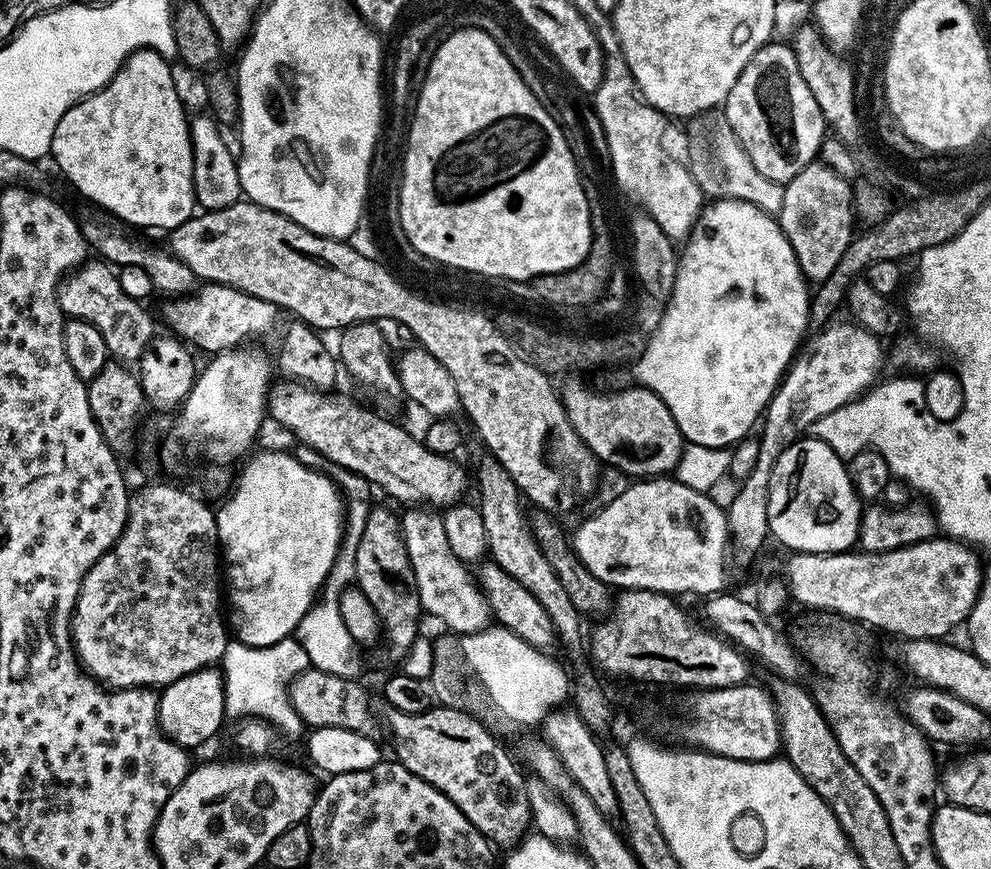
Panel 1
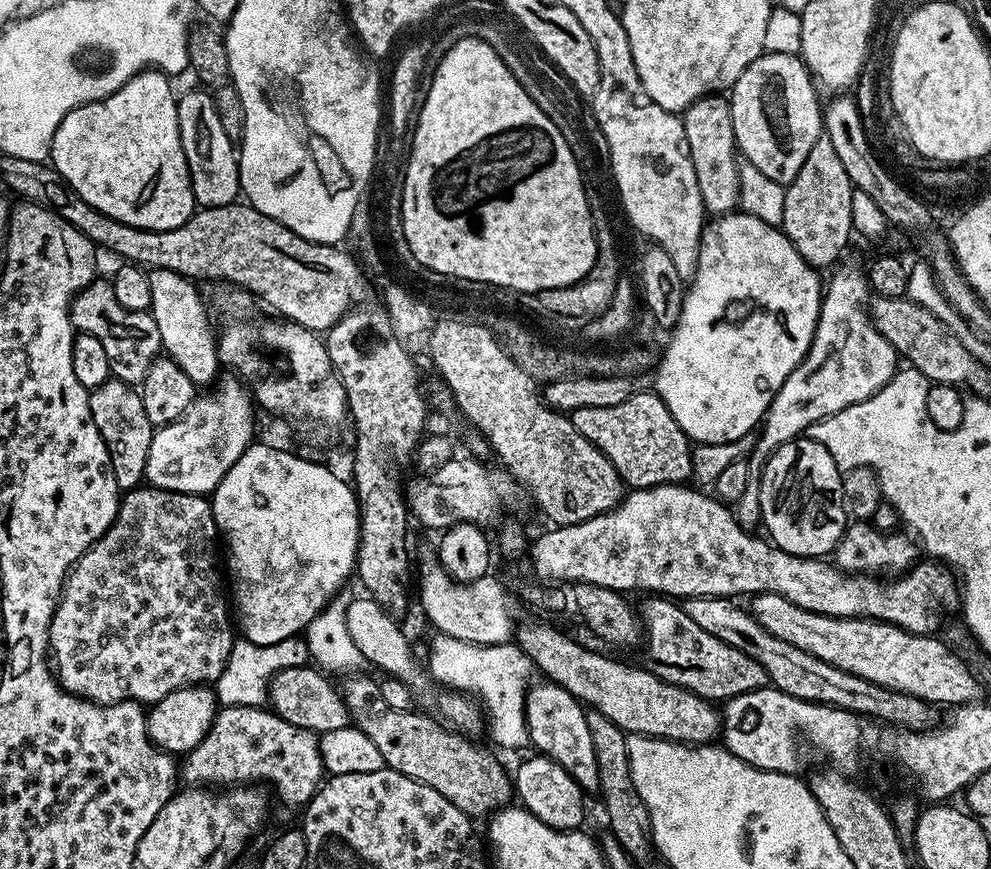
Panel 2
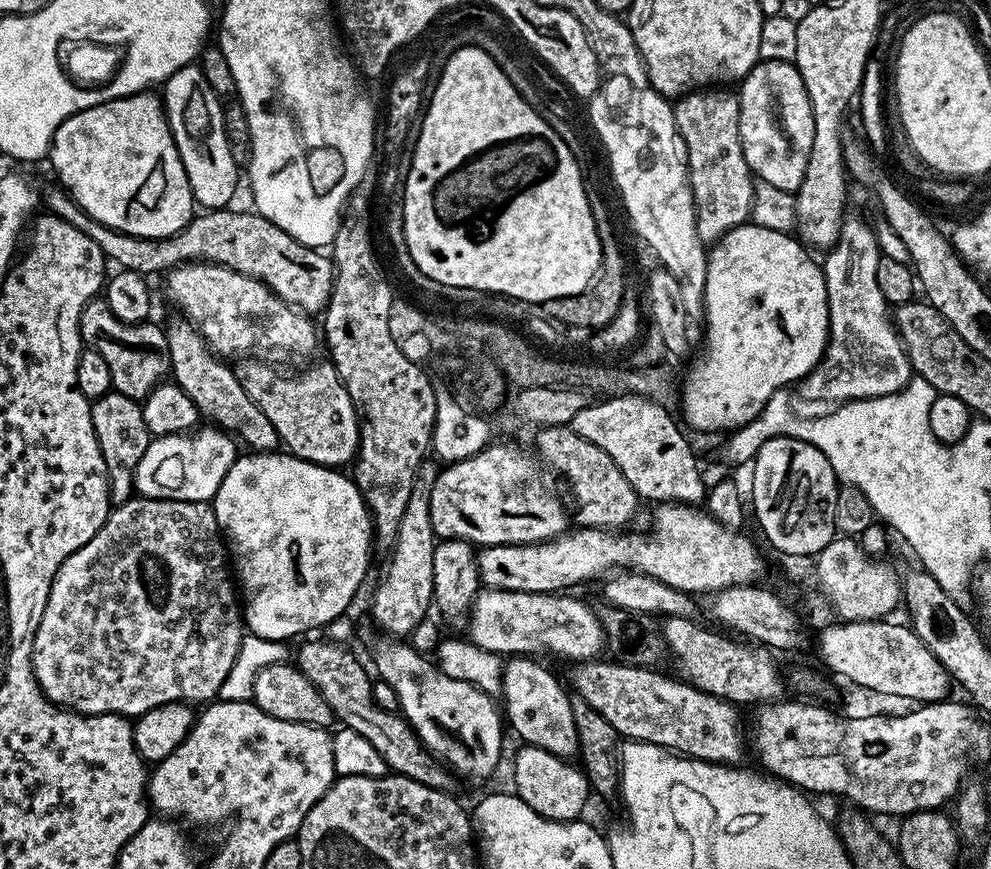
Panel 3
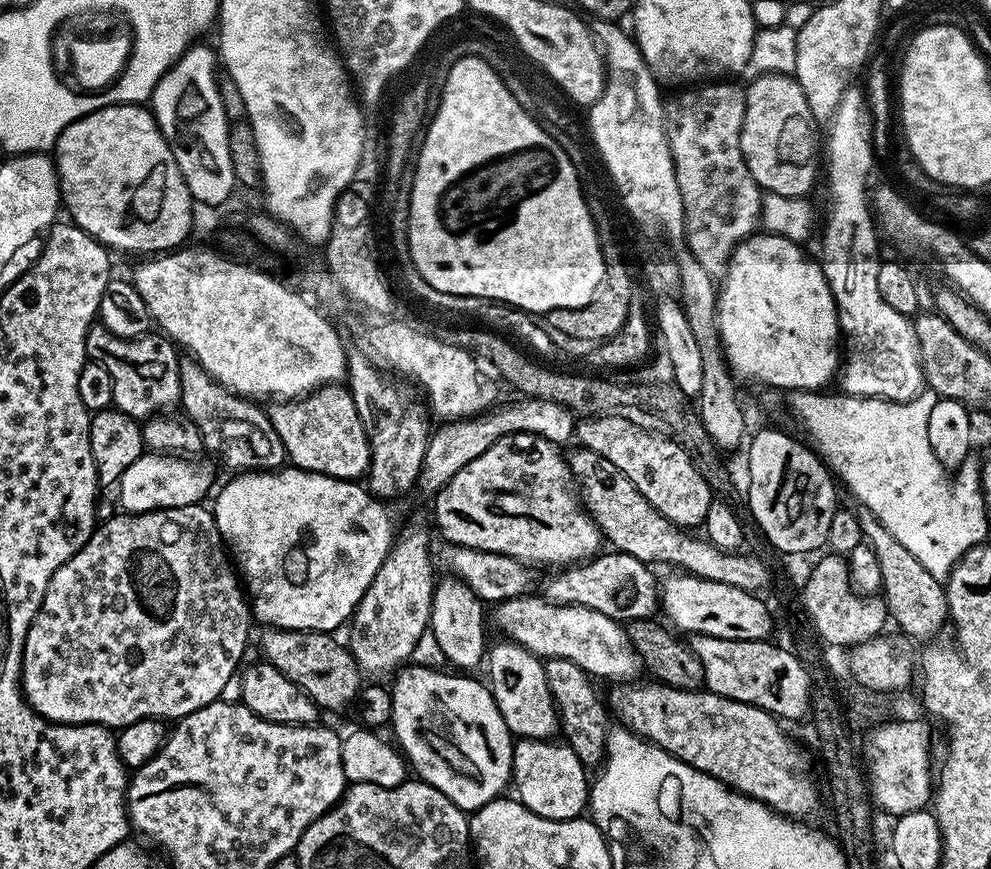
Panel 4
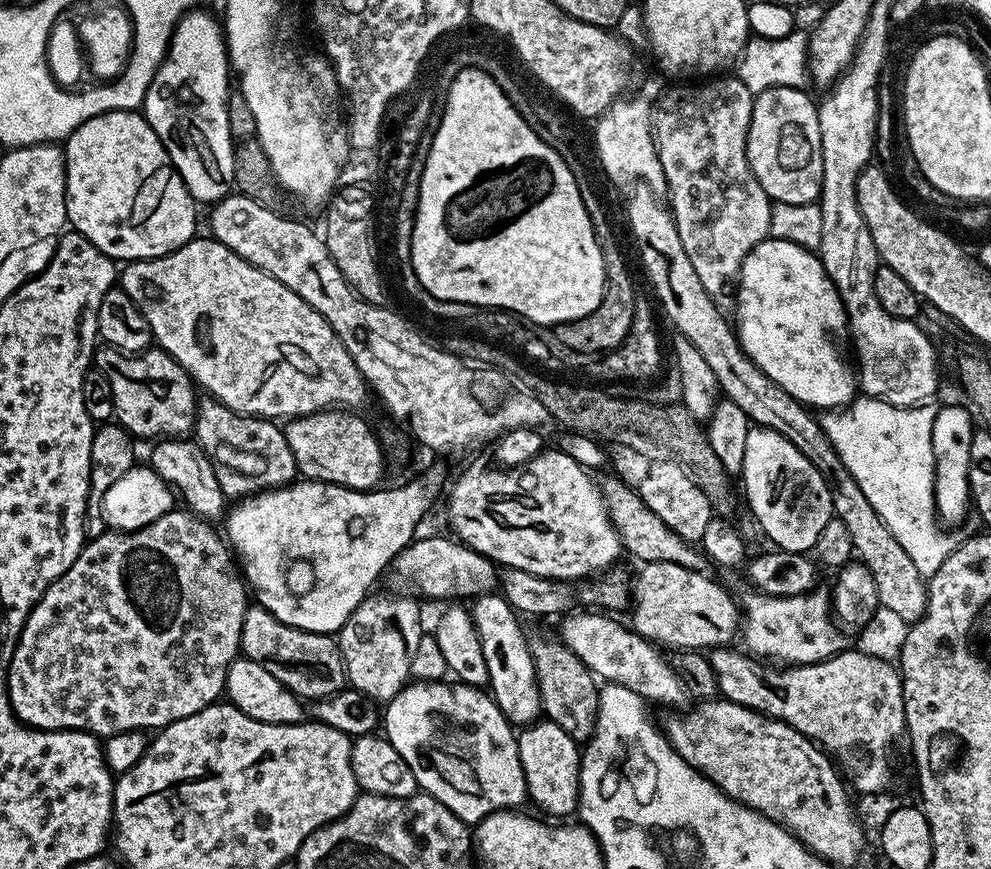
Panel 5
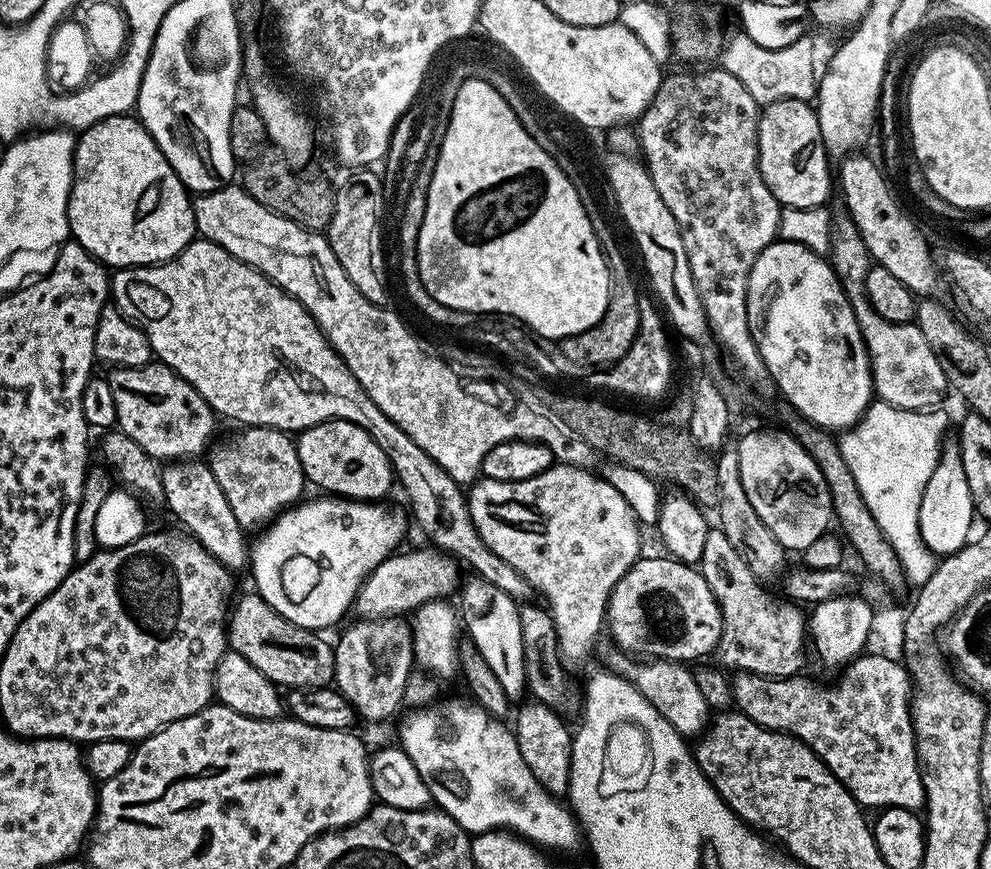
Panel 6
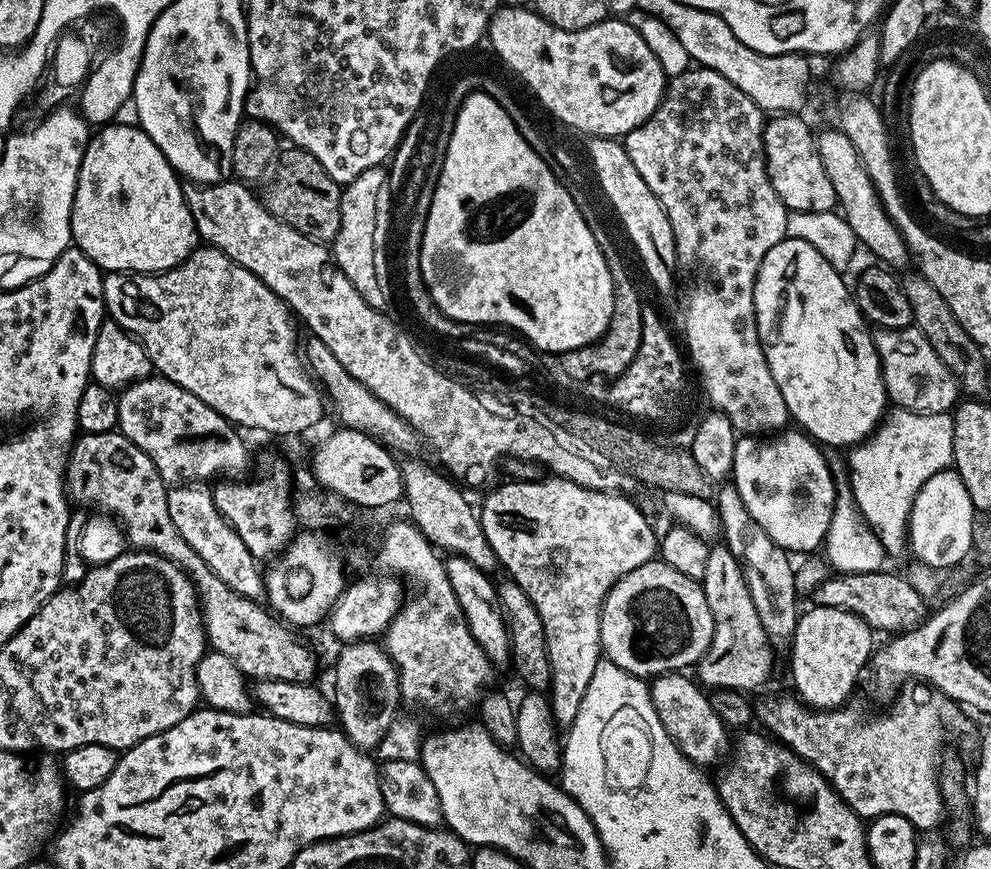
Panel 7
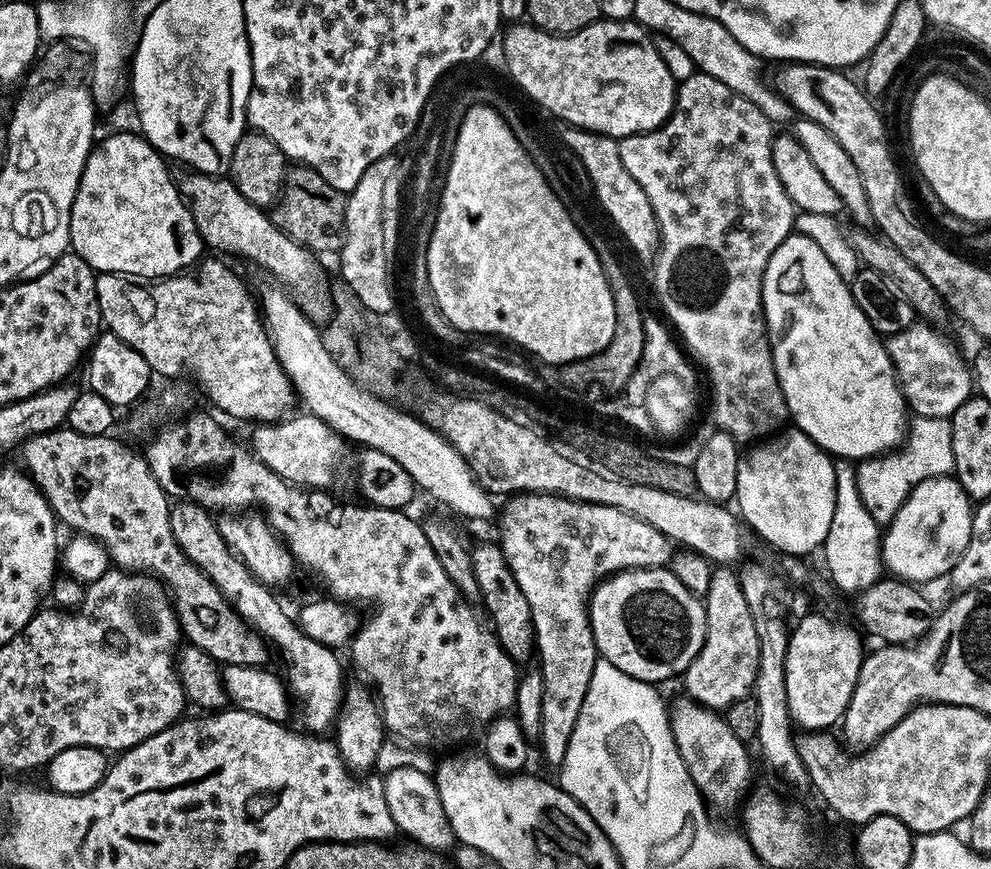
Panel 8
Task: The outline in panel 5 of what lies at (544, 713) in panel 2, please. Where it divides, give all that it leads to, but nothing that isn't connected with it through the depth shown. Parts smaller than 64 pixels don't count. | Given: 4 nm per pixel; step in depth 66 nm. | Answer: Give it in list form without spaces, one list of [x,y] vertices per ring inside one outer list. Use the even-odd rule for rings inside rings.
[[[496,592],[477,597],[471,603],[470,611],[488,668],[488,688],[496,705],[513,726],[527,726],[541,719],[542,706],[533,658],[529,654],[527,635],[522,632],[518,622],[518,614],[509,606],[503,595]]]

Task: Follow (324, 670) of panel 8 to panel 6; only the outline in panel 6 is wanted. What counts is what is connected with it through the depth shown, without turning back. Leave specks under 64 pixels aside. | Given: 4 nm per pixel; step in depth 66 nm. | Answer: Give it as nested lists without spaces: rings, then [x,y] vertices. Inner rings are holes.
[[[196,458],[165,463],[160,468],[160,481],[162,499],[187,535],[198,541],[223,568],[249,567],[250,546],[246,540],[244,542],[245,529],[241,528],[238,518],[234,518],[234,510],[230,510],[230,502],[226,502],[226,494],[222,494],[222,486],[218,486],[207,463]]]

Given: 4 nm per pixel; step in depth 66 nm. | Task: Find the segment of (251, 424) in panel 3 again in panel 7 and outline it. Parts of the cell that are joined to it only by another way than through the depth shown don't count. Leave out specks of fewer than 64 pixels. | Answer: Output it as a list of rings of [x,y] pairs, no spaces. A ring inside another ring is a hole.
[[[280,456],[264,460],[260,464],[260,477],[248,479],[220,482],[228,484],[215,485],[212,497],[226,522],[230,522],[238,538],[242,538],[246,550],[250,550],[258,562],[264,562],[279,556],[294,535],[294,496],[288,493],[288,464]]]

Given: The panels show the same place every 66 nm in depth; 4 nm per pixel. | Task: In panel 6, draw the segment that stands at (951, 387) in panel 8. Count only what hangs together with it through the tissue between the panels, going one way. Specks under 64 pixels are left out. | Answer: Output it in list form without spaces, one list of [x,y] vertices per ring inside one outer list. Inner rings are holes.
[[[847,214],[837,215],[832,222],[832,247],[830,263],[848,295],[850,306],[858,318],[860,333],[868,351],[868,361],[872,367],[872,387],[879,399],[895,408],[905,408],[911,412],[931,409],[949,391],[946,374],[938,364],[934,352],[915,323],[895,324],[886,322],[870,306],[866,298],[866,274],[870,267],[870,257],[866,242],[858,234],[854,222]]]

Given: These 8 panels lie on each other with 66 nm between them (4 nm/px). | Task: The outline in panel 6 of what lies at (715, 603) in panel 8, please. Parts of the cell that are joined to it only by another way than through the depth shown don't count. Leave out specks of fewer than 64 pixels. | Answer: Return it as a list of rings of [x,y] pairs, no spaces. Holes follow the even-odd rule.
[[[719,526],[706,534],[698,571],[704,575],[722,614],[722,634],[716,643],[714,660],[721,669],[753,672],[759,676],[795,676],[800,669],[800,651],[806,648],[806,616],[795,603],[784,602],[779,608],[764,593],[756,575],[730,546],[730,538]]]

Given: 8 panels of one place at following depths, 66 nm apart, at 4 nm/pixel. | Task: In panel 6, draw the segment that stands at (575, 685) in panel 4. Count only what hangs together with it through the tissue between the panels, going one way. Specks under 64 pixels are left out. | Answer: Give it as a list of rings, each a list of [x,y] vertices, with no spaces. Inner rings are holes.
[[[524,602],[519,605],[518,619],[522,628],[522,654],[525,656],[525,682],[531,699],[538,704],[553,708],[565,718],[575,717],[582,708],[582,696],[579,691],[568,685],[568,676],[564,673],[565,661],[560,658],[558,638],[552,622],[552,614],[547,607],[536,602]]]

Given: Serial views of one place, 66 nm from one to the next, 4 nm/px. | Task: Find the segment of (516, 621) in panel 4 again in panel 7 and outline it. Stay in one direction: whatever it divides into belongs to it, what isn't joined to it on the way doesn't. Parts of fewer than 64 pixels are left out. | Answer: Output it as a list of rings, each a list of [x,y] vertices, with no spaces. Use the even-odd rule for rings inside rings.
[[[683,671],[665,672],[655,677],[650,684],[652,705],[654,710],[658,710],[658,718],[666,734],[670,734],[680,753],[693,764],[705,766],[714,763],[724,751],[729,751],[730,732],[725,728],[722,718],[718,718],[714,712],[709,693],[693,677],[692,680]]]

